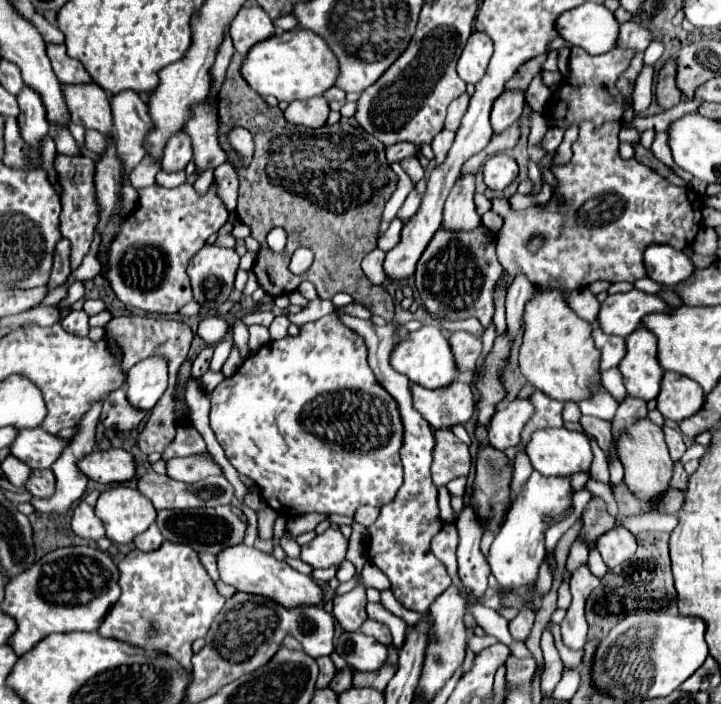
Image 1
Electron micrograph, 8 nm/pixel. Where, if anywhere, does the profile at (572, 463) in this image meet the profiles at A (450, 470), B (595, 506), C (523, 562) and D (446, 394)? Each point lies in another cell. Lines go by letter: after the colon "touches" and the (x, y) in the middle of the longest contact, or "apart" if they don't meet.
A: apart
B: apart
C: touches (549, 476)
D: apart

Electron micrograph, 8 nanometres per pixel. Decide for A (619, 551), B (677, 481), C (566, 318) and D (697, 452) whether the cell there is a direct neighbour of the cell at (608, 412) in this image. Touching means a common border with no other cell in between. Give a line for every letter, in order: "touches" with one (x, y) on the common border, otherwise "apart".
A: apart
B: apart
C: touches (590, 391)
D: apart

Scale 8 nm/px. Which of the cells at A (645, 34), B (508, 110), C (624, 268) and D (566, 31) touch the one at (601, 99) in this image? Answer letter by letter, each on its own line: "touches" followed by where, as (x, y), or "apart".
A: touches (628, 48)
B: apart
C: touches (594, 124)
D: touches (591, 53)

